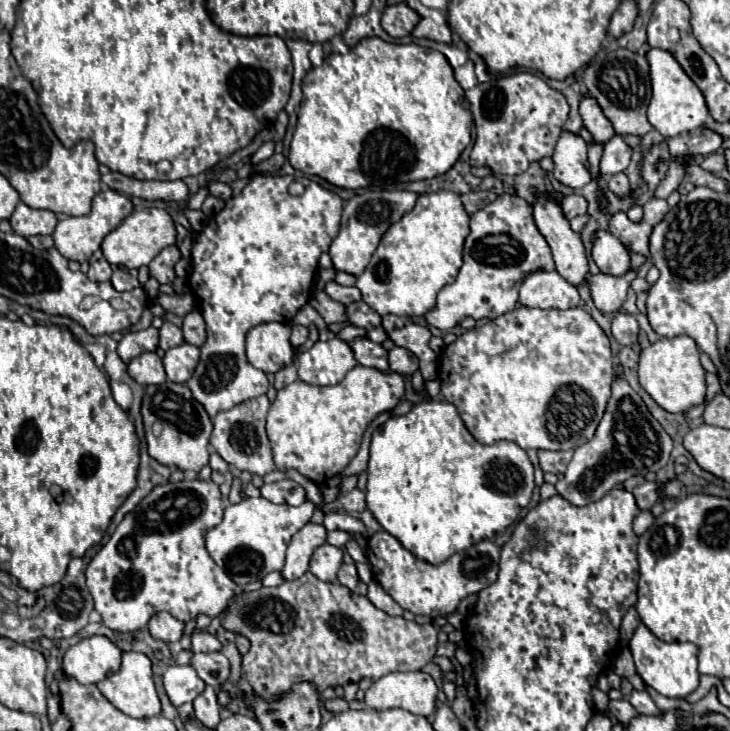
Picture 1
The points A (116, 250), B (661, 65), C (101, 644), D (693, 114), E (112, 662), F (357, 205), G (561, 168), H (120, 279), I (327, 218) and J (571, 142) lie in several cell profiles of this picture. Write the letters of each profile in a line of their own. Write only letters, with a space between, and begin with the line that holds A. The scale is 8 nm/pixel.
A
B D
C E
F
G J
H
I

